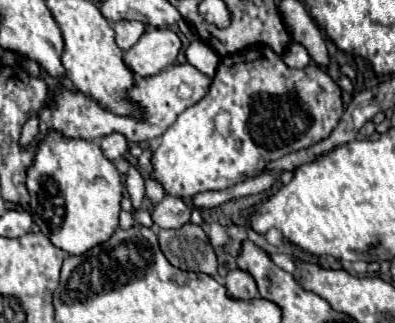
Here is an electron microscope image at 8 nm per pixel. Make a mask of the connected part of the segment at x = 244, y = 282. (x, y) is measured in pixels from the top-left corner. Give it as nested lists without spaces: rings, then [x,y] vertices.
[[[240,268],[228,272],[228,276],[224,278],[224,286],[226,286],[226,292],[230,298],[236,298],[236,300],[258,298],[254,278],[248,272],[242,272]]]

